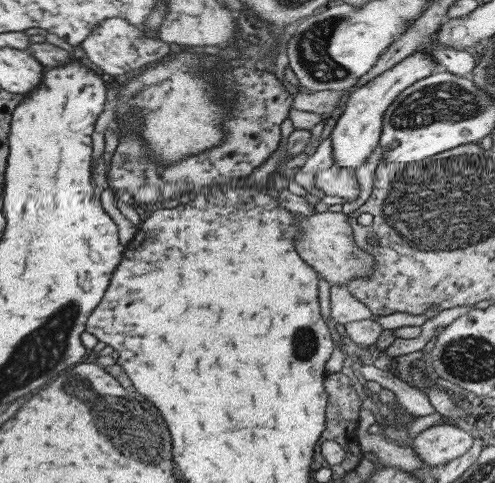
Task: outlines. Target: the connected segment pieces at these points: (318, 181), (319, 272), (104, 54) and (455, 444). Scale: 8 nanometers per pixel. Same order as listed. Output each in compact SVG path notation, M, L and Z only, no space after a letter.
M337 164L314 174L314 186L325 196L339 196L347 201L355 200L359 194L356 172L352 168L343 168Z
M324 210L322 213L317 214L315 218L309 216L299 216L291 213L295 218L297 224L297 232L293 239L293 246L299 258L307 263L316 277L321 277L331 285L346 285L349 279L353 277L361 277L367 279L367 273L373 267L373 258L371 254L359 250L351 238L351 228L347 224L346 215L340 212L329 212Z
M105 18L101 20L78 45L80 57L99 73L121 78L133 70L139 70L147 64L161 60L169 54L169 46L141 34L141 30L127 24L123 18Z
M441 424L419 432L409 444L425 466L440 467L465 454L471 448L472 438L457 426Z

